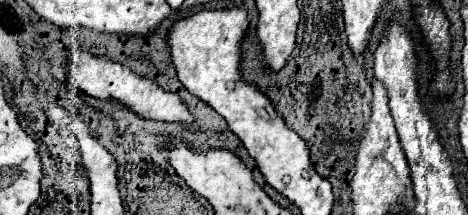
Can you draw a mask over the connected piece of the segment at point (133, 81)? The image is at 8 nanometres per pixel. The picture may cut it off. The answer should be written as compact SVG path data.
M70 48L68 58L70 58L70 64L68 64L66 74L68 74L70 92L84 92L84 94L88 94L92 98L100 98L100 100L116 100L126 110L134 112L136 116L140 116L144 120L180 122L186 128L190 128L194 124L194 118L188 112L188 106L180 100L180 96L160 88L156 82L152 82L144 76L132 74L130 68L124 68L122 64L118 64L106 56L96 56L82 48Z

